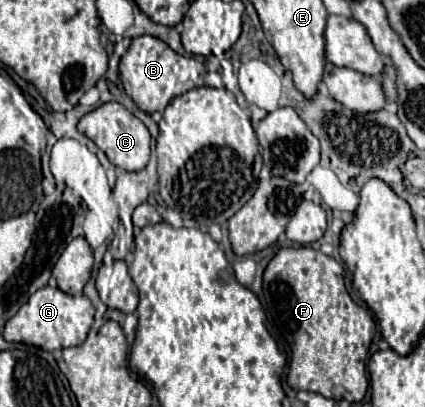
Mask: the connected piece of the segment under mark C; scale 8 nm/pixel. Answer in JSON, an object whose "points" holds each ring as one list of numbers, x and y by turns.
{"points":[[106,102,106,104,98,106,96,110,88,112,78,122,78,130,84,132,108,156,108,160,114,166,118,166,126,172,140,172,140,170,146,168,150,159,150,132,122,104]]}

